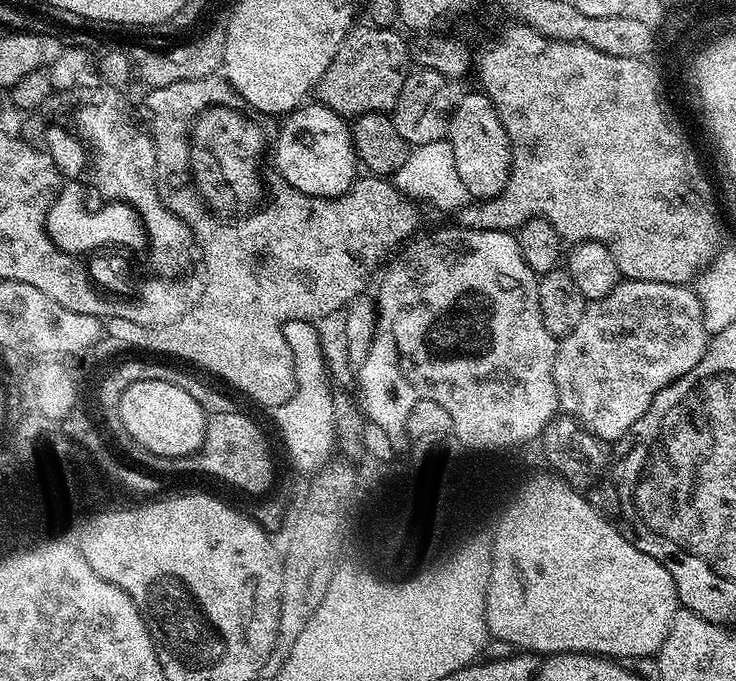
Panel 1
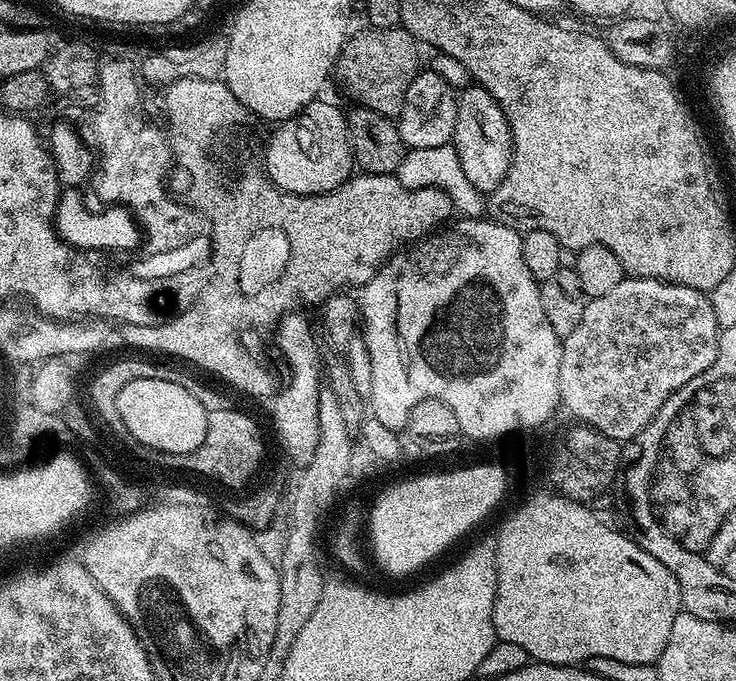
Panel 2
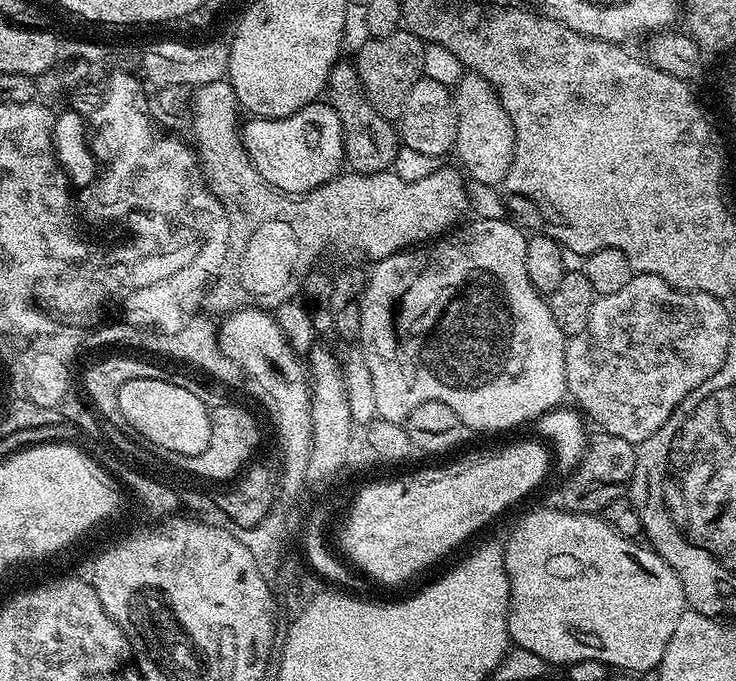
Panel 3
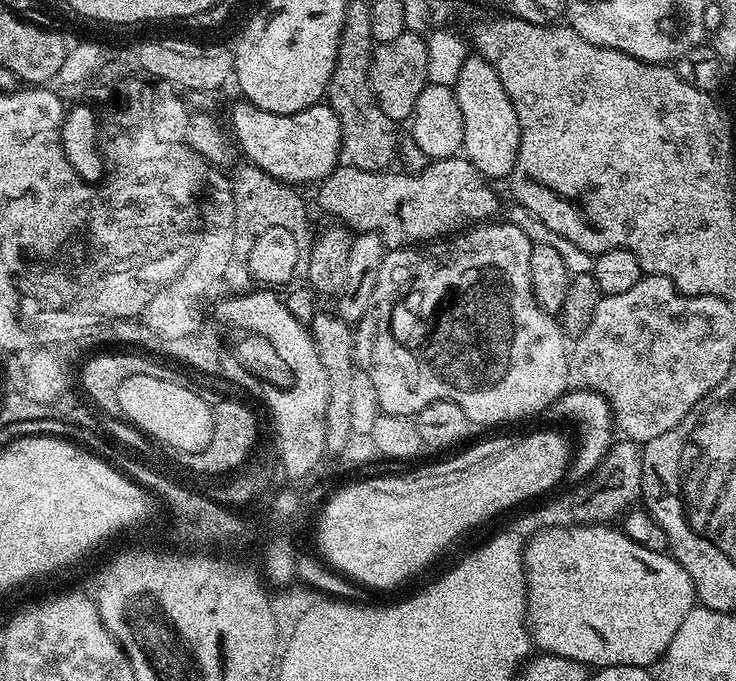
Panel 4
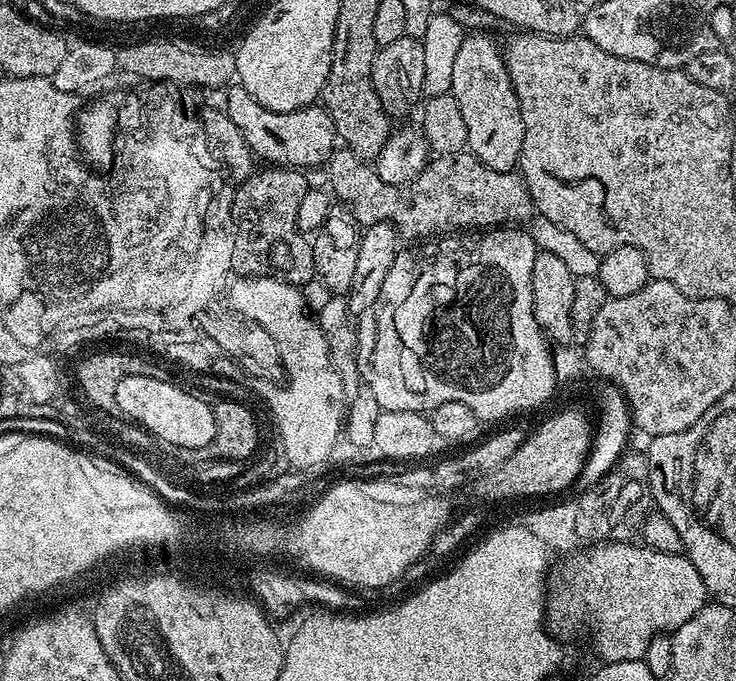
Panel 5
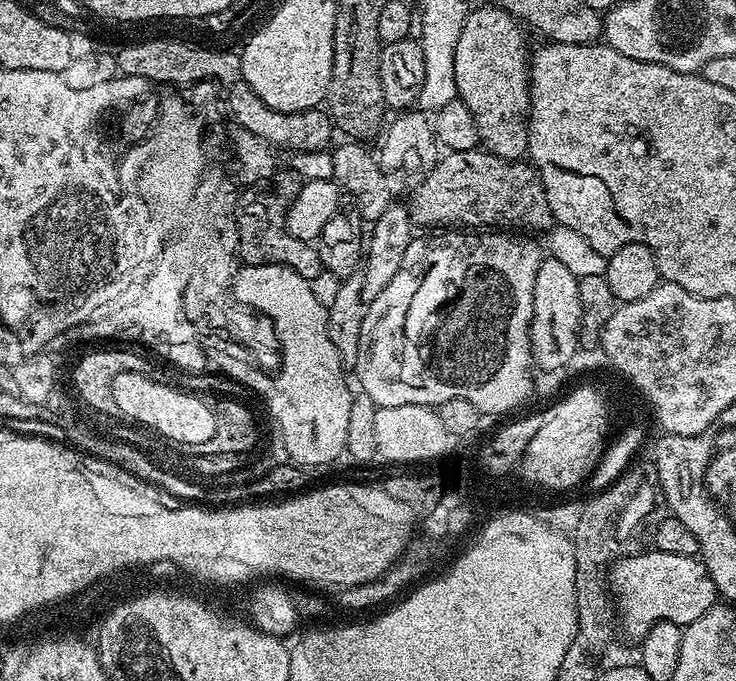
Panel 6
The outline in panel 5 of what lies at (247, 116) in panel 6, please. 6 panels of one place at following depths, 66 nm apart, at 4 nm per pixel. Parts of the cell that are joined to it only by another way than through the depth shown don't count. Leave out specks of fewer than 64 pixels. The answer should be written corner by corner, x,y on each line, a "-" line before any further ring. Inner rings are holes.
238,82
233,83
227,93
223,111
227,112
230,122
234,122
238,130
242,130
242,138
246,138
253,156
265,165
289,170
319,169
337,147
336,127
323,106
275,112
266,110
266,106
258,103
250,94
250,90
246,90

